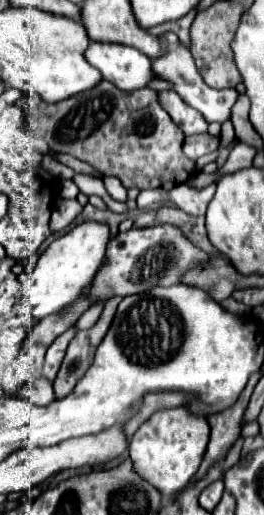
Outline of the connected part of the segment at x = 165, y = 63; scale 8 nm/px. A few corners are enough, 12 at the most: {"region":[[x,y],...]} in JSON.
{"region":[[183,46],[165,48],[151,62],[183,102],[207,122],[223,124],[235,88],[207,86]]}

